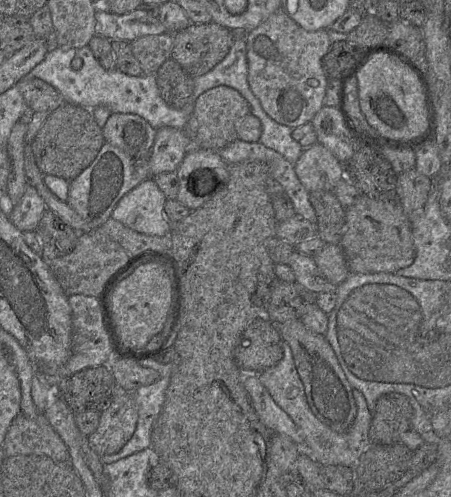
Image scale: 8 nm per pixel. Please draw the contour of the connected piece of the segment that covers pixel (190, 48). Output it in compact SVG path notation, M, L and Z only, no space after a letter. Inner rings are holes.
M214 22L195 24L173 34L171 59L192 78L211 71L228 54L232 31Z

